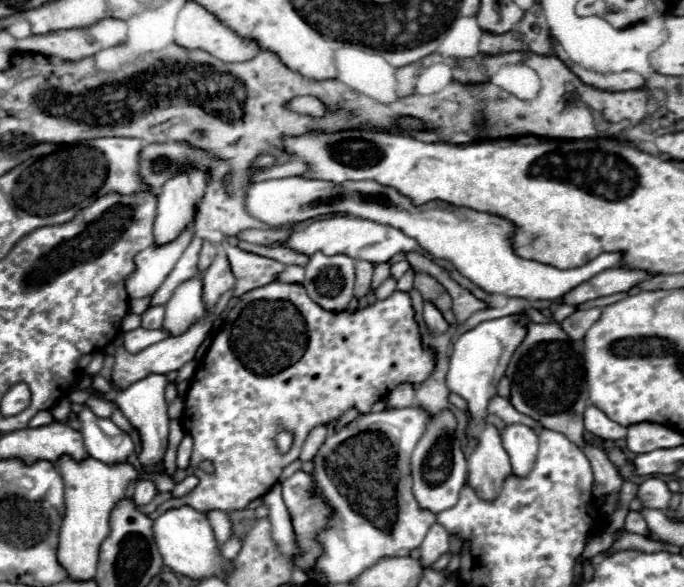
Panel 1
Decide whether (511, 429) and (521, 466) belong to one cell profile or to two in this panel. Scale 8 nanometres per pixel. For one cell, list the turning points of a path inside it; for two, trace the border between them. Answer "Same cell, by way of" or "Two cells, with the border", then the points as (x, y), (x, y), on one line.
Same cell, by way of (513, 445)

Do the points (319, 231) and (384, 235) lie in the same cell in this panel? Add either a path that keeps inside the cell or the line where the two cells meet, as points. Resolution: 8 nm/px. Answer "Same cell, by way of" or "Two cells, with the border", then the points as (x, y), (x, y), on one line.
Same cell, by way of (351, 240)

